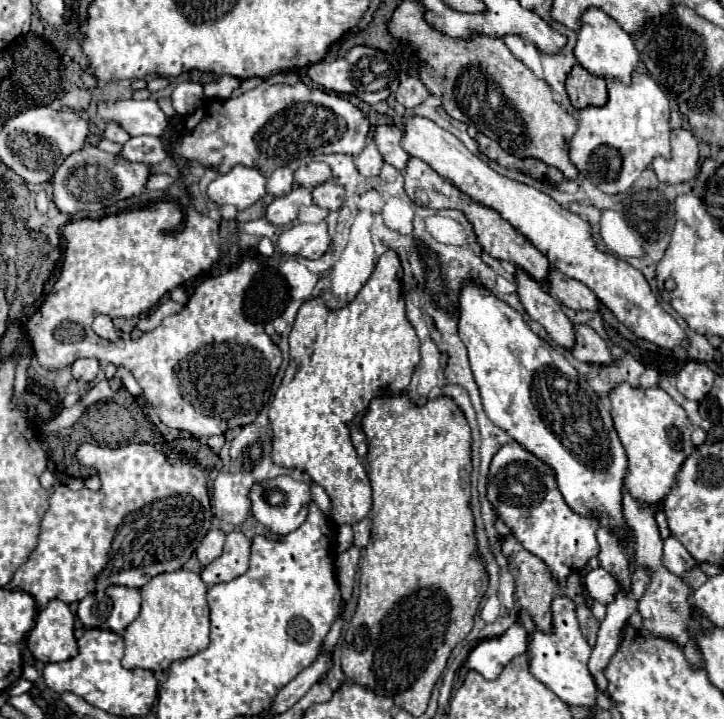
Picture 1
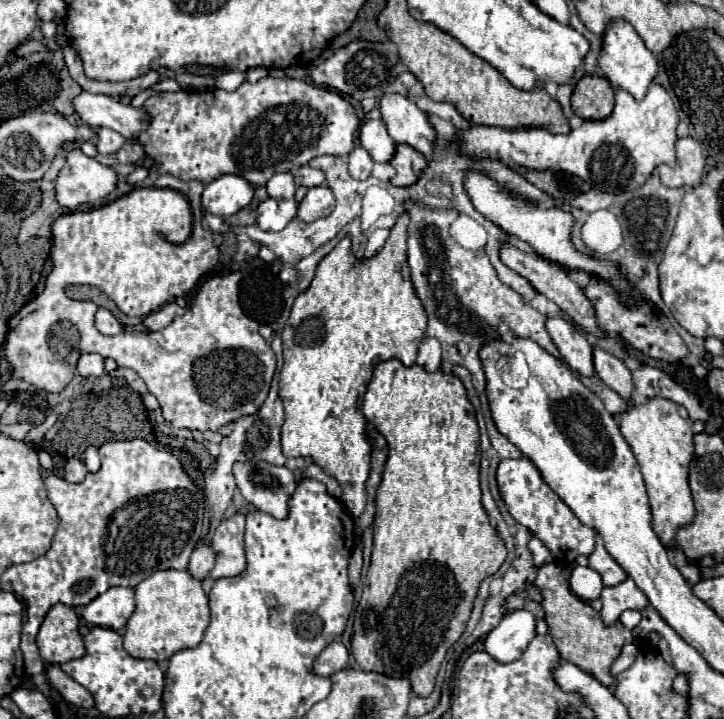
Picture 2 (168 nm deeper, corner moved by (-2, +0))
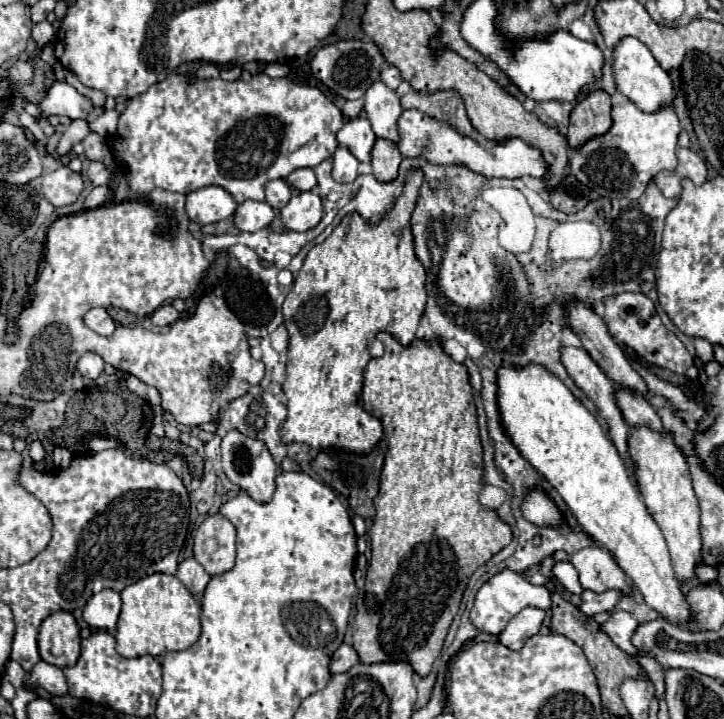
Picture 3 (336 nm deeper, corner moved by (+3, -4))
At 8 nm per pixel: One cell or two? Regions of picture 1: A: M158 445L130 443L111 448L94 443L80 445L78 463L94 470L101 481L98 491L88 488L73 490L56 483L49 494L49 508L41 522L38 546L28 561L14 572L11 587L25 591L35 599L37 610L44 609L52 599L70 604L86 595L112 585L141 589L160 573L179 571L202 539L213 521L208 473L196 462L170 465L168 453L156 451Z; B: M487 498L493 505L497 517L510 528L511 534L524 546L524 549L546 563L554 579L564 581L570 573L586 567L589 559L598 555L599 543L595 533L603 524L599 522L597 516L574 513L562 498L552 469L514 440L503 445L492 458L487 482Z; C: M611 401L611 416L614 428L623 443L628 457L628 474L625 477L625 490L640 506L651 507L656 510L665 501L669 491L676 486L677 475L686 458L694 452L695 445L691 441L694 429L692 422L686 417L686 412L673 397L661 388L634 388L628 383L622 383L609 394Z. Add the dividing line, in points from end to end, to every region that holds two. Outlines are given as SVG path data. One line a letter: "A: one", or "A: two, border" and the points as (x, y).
A: one
B: one
C: one

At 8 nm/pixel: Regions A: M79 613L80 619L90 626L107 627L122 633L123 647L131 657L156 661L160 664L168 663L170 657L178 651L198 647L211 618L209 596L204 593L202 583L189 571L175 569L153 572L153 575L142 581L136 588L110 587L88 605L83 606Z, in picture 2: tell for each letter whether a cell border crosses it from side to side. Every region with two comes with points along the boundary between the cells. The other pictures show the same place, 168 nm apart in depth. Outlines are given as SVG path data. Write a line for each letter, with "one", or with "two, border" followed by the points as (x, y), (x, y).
A: two, border (134, 588), (133, 611), (127, 619), (122, 632)

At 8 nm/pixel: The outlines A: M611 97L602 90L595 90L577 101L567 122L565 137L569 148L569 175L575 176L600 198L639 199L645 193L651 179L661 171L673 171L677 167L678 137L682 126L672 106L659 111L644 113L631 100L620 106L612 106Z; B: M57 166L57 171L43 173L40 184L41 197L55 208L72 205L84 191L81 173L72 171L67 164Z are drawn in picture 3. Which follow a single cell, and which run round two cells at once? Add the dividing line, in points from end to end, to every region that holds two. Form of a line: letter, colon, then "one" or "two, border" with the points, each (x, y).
A: two, border (612, 106), (610, 110), (610, 127), (603, 134), (590, 138), (580, 147), (569, 151)
B: one

